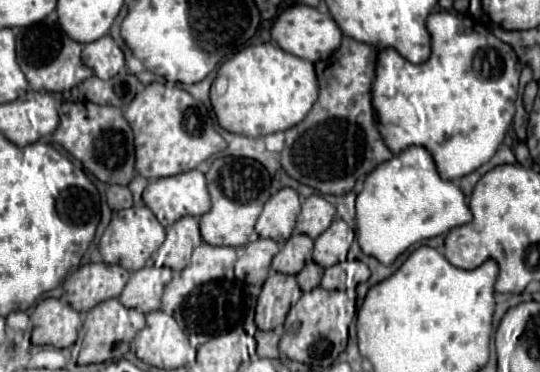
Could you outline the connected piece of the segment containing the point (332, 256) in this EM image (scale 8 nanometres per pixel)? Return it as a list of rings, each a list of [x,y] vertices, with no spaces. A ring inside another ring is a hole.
[[[335,218],[333,224],[315,240],[313,260],[323,268],[329,268],[345,260],[353,238],[355,238],[353,228],[349,228],[341,218]]]

